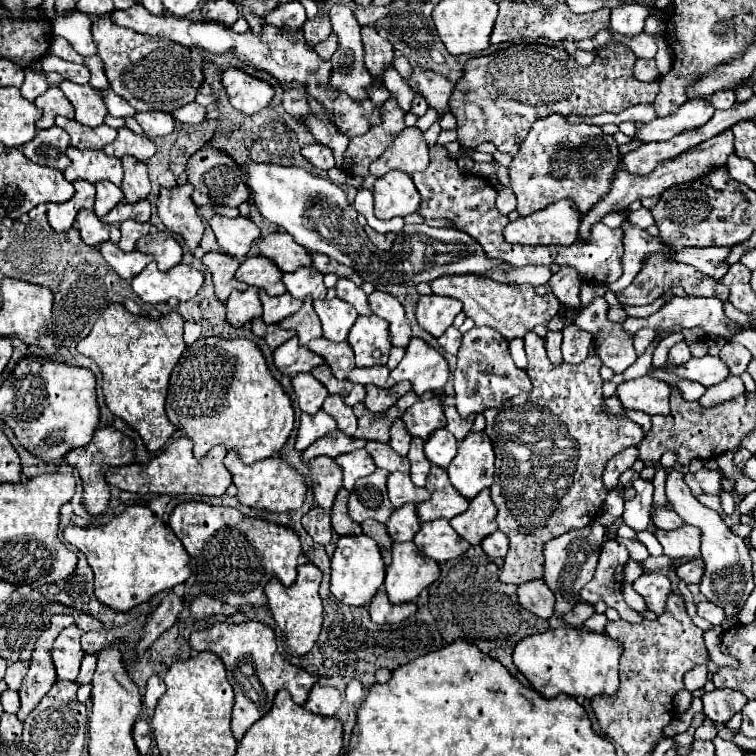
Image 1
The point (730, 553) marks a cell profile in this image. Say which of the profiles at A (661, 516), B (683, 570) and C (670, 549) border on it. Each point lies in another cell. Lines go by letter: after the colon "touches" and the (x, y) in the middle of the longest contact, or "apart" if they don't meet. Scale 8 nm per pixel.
A: touches (677, 514)
B: touches (702, 570)
C: touches (701, 535)

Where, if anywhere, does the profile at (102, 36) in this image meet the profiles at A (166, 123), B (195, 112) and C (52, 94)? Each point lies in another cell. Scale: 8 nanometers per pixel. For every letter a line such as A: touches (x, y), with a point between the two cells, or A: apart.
A: touches (154, 110)
B: touches (182, 105)
C: apart

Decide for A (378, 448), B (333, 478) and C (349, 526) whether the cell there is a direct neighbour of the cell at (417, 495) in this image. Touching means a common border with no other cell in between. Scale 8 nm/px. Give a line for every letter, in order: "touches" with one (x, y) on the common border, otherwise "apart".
A: touches (398, 471)
B: apart
C: apart

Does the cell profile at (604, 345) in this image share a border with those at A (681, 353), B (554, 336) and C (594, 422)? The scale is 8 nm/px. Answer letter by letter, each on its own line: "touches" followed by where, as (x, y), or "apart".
A: apart
B: apart
C: touches (597, 356)

